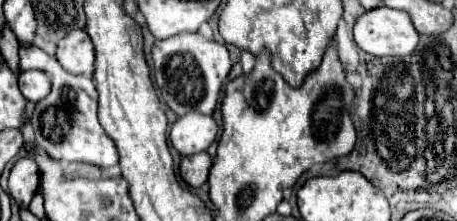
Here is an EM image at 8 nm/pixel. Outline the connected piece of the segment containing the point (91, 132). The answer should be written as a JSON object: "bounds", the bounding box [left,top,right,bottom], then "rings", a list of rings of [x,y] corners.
{"bounds":[19,45,117,169],"rings":[[[21,45],[19,47],[19,71],[27,69],[39,69],[47,73],[51,79],[51,105],[59,107],[59,121],[61,121],[61,141],[55,141],[55,159],[59,161],[83,161],[91,165],[99,165],[101,169],[107,169],[117,163],[117,147],[113,139],[103,131],[99,119],[97,119],[97,89],[95,83],[89,77],[83,75],[71,75],[67,73],[55,57],[49,57],[43,49],[37,45]]]}

